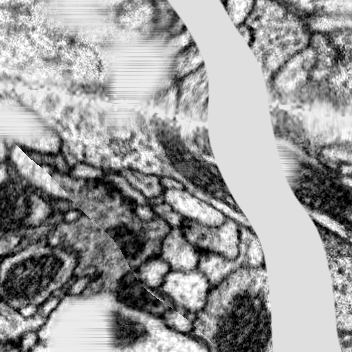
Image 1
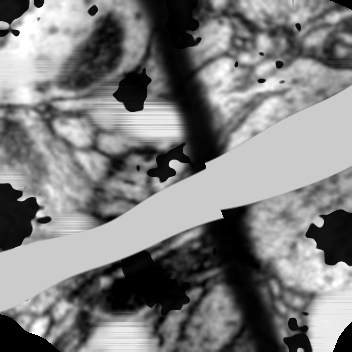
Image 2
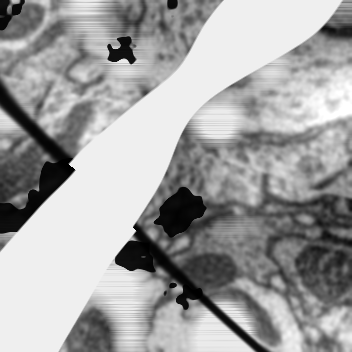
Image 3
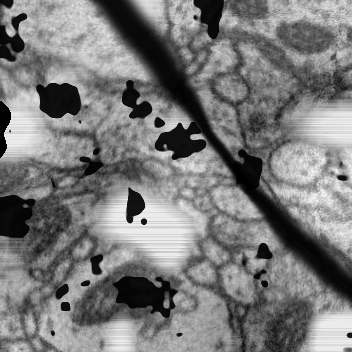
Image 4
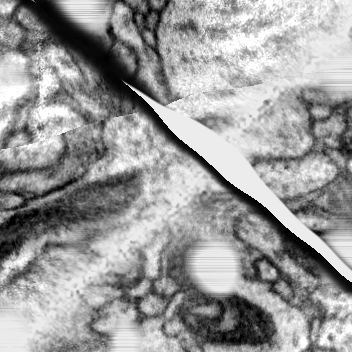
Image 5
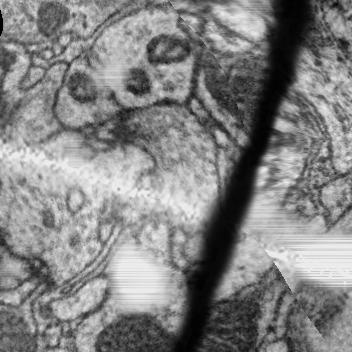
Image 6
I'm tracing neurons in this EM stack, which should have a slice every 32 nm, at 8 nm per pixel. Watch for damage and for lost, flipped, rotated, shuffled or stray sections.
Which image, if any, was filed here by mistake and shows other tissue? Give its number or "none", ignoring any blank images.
6

